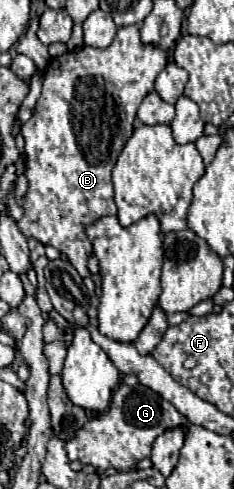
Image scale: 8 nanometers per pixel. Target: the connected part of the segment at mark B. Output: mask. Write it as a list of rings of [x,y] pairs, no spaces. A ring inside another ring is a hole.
[[[131,25],[131,27],[119,27],[113,43],[105,49],[99,49],[99,47],[87,47],[83,45],[81,49],[77,51],[67,51],[63,53],[61,57],[55,57],[49,61],[47,65],[47,71],[45,71],[45,79],[43,79],[43,93],[35,105],[35,111],[33,111],[33,117],[21,125],[21,135],[25,139],[25,153],[29,155],[29,161],[27,161],[27,179],[29,179],[29,191],[27,191],[27,209],[25,209],[25,215],[23,219],[19,221],[19,229],[25,237],[35,237],[39,239],[43,245],[53,245],[55,249],[59,249],[61,253],[67,255],[67,259],[73,263],[73,267],[79,271],[81,277],[91,277],[89,269],[87,269],[87,259],[91,257],[91,243],[87,241],[87,235],[85,235],[85,225],[97,221],[99,217],[103,215],[115,215],[117,213],[117,207],[115,207],[115,201],[113,201],[113,183],[111,183],[111,169],[123,149],[123,145],[127,143],[127,139],[131,137],[133,133],[133,123],[135,123],[135,115],[137,115],[137,107],[139,103],[143,101],[143,97],[153,89],[153,83],[157,79],[157,75],[163,71],[167,63],[167,53],[159,47],[159,45],[145,45],[139,37],[139,25]],[[83,81],[97,81],[97,89],[95,93],[93,91],[81,91],[79,87],[83,85]]]

